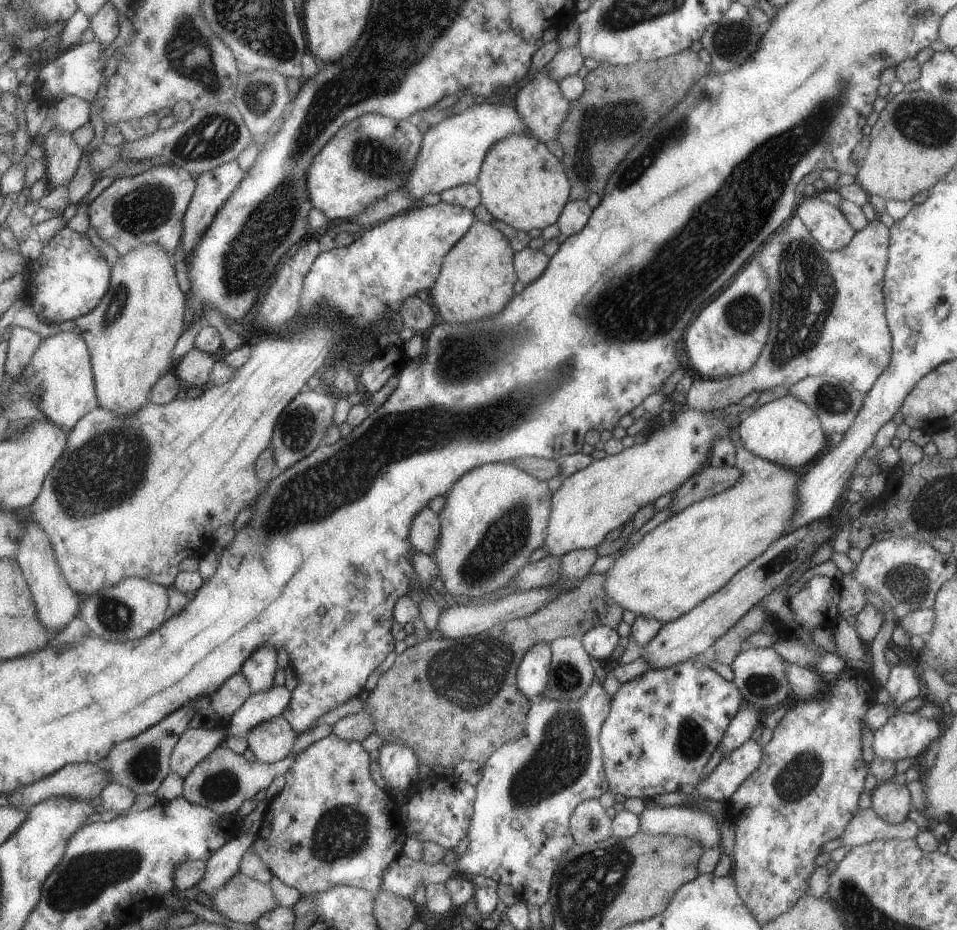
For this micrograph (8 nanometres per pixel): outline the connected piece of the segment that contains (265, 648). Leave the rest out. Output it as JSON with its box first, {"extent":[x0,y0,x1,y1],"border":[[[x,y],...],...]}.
{"extent":[240,644,275,692],"border":[[[269,644],[259,646],[243,661],[240,671],[244,674],[251,692],[267,690],[275,674],[275,648]]]}

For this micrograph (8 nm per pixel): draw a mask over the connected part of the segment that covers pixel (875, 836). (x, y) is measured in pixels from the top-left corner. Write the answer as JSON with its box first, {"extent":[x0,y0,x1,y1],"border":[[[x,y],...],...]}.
{"extent":[839,808,920,847],"border":[[[858,808],[839,838],[841,846],[849,844],[854,847],[883,839],[913,839],[920,829],[910,819],[906,818],[896,825],[887,824],[873,809]]]}

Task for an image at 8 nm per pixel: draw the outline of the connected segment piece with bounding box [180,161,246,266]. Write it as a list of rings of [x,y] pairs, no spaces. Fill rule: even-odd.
[[[229,161],[228,163],[223,163],[214,169],[195,176],[196,187],[188,207],[184,212],[184,217],[182,218],[180,244],[185,266],[187,266],[185,259],[190,257],[192,250],[197,246],[199,239],[202,238],[202,234],[207,230],[207,227],[211,222],[213,222],[219,207],[227,200],[227,198],[229,198],[229,196],[231,196],[232,192],[237,190],[239,183],[243,180],[245,175],[245,172],[239,169],[236,161]]]

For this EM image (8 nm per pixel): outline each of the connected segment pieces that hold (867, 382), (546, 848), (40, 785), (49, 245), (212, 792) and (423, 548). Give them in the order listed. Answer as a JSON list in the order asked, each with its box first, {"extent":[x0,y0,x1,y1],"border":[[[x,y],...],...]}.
[{"extent":[684,215,891,413],"border":[[[793,215],[789,218],[788,224],[783,224],[779,227],[777,232],[772,232],[767,240],[763,244],[761,250],[757,250],[757,256],[759,256],[759,264],[763,267],[769,286],[771,286],[771,294],[773,294],[773,310],[771,310],[771,318],[769,323],[769,334],[766,343],[763,345],[755,364],[745,372],[741,374],[725,377],[722,379],[706,379],[700,378],[694,380],[687,393],[684,394],[685,402],[684,407],[689,409],[697,409],[702,413],[706,411],[718,411],[731,404],[737,404],[741,398],[747,396],[750,392],[761,392],[771,388],[771,386],[783,386],[790,387],[798,380],[805,377],[816,377],[819,375],[827,375],[835,377],[840,381],[848,382],[854,389],[857,389],[861,394],[865,394],[871,385],[875,382],[875,379],[883,372],[883,369],[889,364],[891,356],[891,335],[888,329],[888,324],[885,318],[884,309],[884,270],[887,262],[887,249],[889,246],[889,231],[888,228],[876,217],[873,221],[869,221],[867,226],[861,228],[861,230],[855,231],[855,234],[851,237],[851,240],[841,249],[836,251],[825,250],[812,236],[807,227],[801,222],[801,219],[797,215]]]},{"extent":[380,677,609,906],"border":[[[596,677],[587,687],[585,694],[575,700],[559,703],[555,699],[543,697],[531,702],[520,737],[492,752],[481,767],[481,778],[474,785],[476,797],[468,826],[467,850],[459,855],[451,866],[445,866],[441,861],[426,865],[423,861],[414,861],[401,852],[382,872],[380,890],[411,900],[416,886],[444,884],[454,870],[463,871],[465,874],[482,874],[499,884],[511,886],[515,896],[526,905],[540,906],[546,902],[550,877],[557,861],[575,845],[568,825],[573,809],[580,802],[598,799],[603,792],[608,791],[598,736],[609,711],[609,695]]]},{"extent":[7,760,110,812],"border":[[[103,760],[96,763],[71,763],[50,774],[49,777],[43,777],[38,781],[33,781],[30,785],[18,787],[7,796],[11,806],[16,807],[20,804],[21,808],[28,812],[31,806],[50,796],[70,796],[81,800],[96,801],[101,790],[109,783],[110,776],[104,767]]]},{"extent":[26,226,110,325],"border":[[[67,226],[58,231],[49,242],[43,244],[41,255],[34,259],[34,265],[33,286],[27,292],[29,299],[26,304],[31,306],[38,320],[43,323],[48,321],[57,325],[65,320],[74,320],[83,316],[99,304],[110,283],[110,266],[91,244],[86,233],[75,232]]]},{"extent":[182,746,298,815],"border":[[[219,746],[213,749],[207,756],[204,756],[186,775],[182,780],[182,794],[191,804],[197,806],[204,806],[214,810],[217,814],[234,815],[237,809],[245,800],[249,800],[259,792],[259,790],[266,789],[269,783],[275,776],[281,776],[294,761],[298,754],[288,754],[285,758],[274,763],[262,763],[255,760],[255,756],[251,749],[246,748],[242,754],[236,754],[227,746]]]},{"extent":[408,505,439,556],"border":[[[427,505],[419,509],[411,519],[408,541],[411,548],[430,556],[439,536],[438,514],[431,511]]]}]

